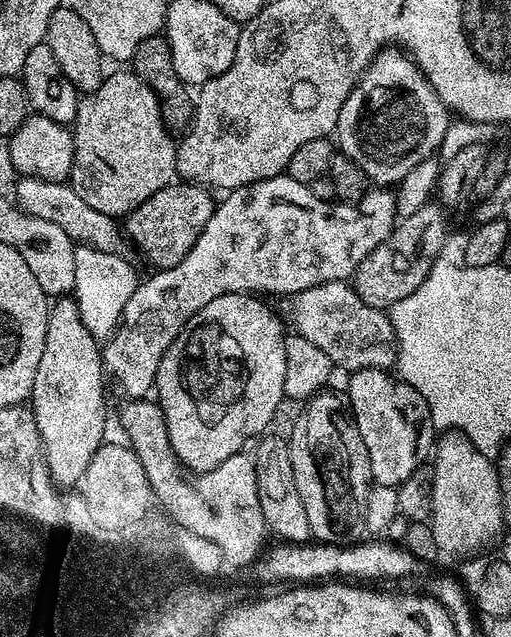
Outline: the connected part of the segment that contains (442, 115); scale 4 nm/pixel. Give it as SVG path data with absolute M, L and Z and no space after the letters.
M386 48L380 54L374 55L366 66L365 73L358 78L353 91L347 96L337 117L335 138L339 143L340 153L350 158L364 172L370 183L397 184L411 168L438 153L450 121L450 111L445 109L443 100L439 100L433 85L425 79L425 73L416 62L400 48Z

